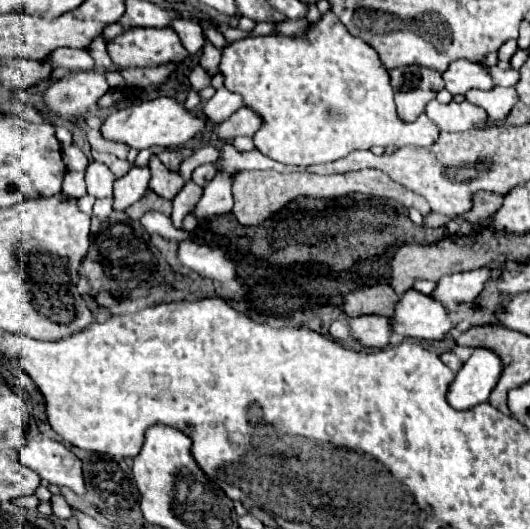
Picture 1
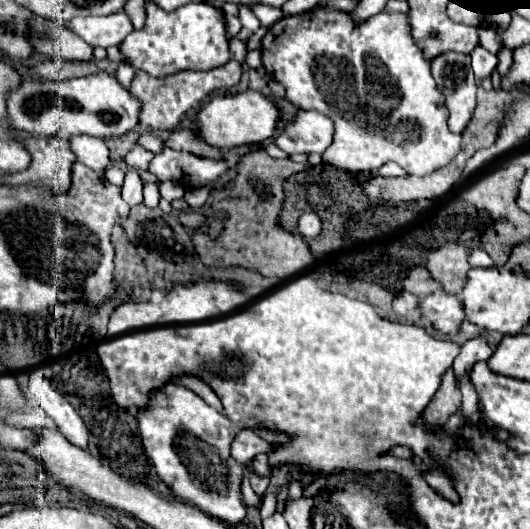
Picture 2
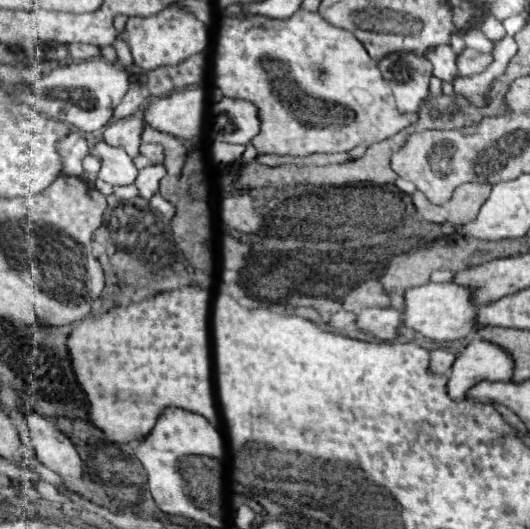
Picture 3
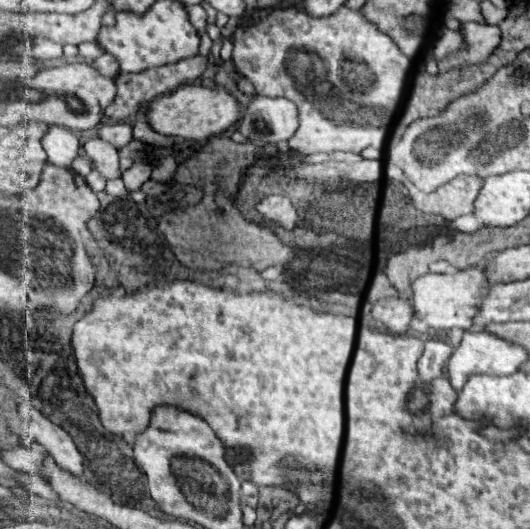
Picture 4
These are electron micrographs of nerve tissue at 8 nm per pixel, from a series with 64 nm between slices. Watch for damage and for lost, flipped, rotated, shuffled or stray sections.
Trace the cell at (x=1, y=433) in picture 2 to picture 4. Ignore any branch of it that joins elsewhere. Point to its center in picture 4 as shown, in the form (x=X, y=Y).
(x=24, y=459)

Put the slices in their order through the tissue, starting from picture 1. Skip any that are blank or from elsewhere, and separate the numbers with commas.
1, 3, 4, 2

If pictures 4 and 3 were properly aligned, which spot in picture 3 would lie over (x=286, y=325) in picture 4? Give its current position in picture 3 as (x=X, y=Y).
(x=255, y=323)

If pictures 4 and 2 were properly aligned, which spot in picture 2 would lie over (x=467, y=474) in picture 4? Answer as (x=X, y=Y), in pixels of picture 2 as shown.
(x=496, y=476)

